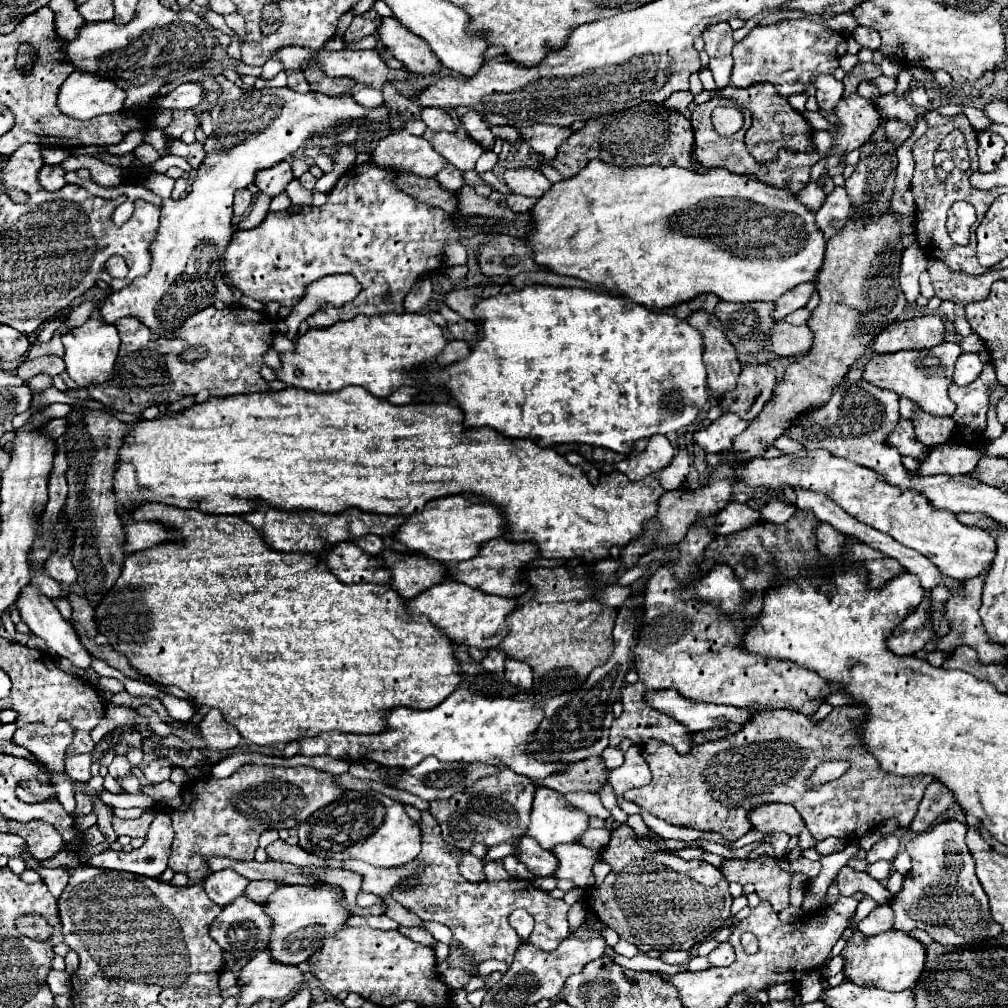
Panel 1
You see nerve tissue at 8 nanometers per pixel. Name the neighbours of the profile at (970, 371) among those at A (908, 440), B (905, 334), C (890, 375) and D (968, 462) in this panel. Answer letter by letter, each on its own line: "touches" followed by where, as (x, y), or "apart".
A: apart
B: apart
C: touches (954, 366)
D: apart

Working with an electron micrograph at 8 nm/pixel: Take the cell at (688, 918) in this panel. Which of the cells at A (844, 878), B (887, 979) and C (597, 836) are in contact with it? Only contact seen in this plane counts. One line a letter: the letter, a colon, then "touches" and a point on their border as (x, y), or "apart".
A: apart
B: apart
C: touches (607, 842)

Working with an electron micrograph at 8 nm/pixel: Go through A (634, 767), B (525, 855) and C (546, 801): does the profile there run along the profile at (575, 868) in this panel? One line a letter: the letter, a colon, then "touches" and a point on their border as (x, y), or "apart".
A: apart
B: touches (557, 861)
C: touches (562, 843)

